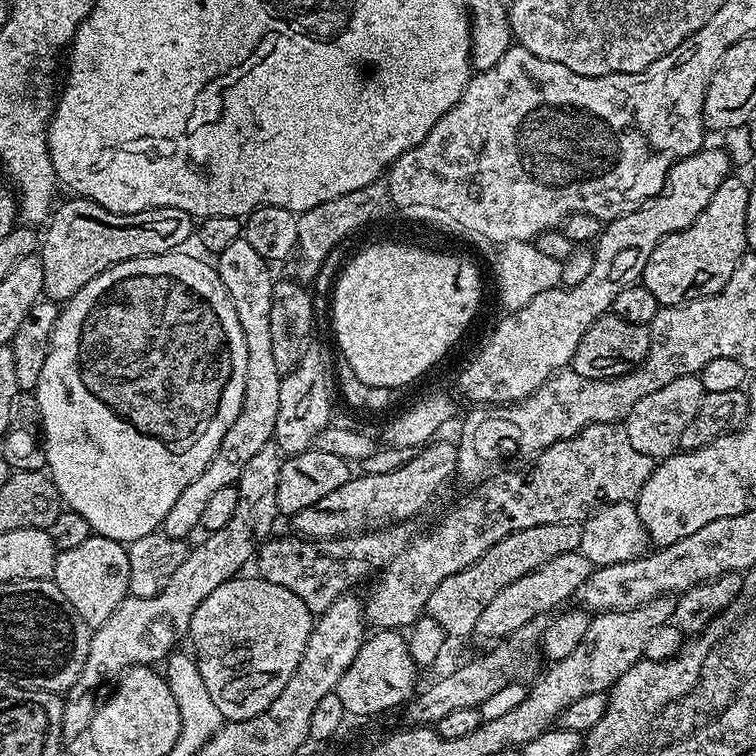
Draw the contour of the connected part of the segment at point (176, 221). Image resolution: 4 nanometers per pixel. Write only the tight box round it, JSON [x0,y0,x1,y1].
[38,198,194,302]

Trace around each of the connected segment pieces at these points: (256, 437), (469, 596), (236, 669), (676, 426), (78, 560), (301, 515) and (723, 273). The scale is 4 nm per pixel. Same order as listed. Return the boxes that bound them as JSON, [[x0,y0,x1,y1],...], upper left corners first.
[[162,238,282,541],[426,521,582,637],[188,578,314,721],[622,375,704,462],[51,534,130,630],[291,450,457,540],[642,174,750,306]]

